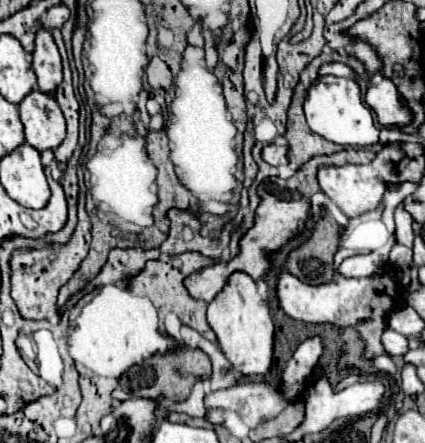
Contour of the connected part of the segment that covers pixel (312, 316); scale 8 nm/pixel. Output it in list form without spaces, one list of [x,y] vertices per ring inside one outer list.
[[[340,245],[334,255],[332,281],[322,283],[322,285],[306,285],[298,277],[294,277],[292,273],[280,271],[278,285],[276,285],[276,295],[278,295],[282,311],[288,317],[296,319],[296,321],[304,321],[304,323],[334,323],[338,327],[342,327],[342,325],[356,327],[360,331],[364,343],[366,343],[366,357],[372,359],[372,357],[384,353],[384,347],[380,343],[380,335],[386,329],[386,319],[388,319],[390,311],[396,307],[396,301],[394,301],[394,297],[388,295],[386,285],[398,285],[398,283],[394,281],[394,277],[392,277],[392,273],[388,269],[384,273],[376,273],[372,277],[344,279],[338,273],[338,266],[344,259],[356,254],[362,253],[360,251],[352,251],[352,249],[344,249]]]

